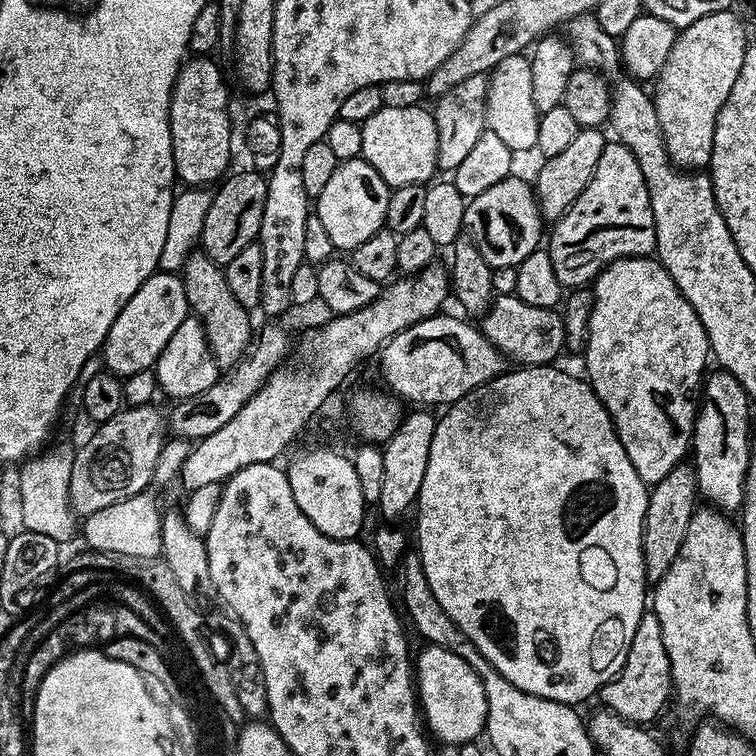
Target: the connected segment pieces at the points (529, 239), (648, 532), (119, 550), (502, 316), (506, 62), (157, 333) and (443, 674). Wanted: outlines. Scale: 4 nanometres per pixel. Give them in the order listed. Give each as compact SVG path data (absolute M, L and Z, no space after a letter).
M513 174L507 176L502 182L495 183L494 186L490 186L490 190L482 190L482 194L471 197L464 205L464 232L468 239L474 242L474 246L478 246L478 254L482 254L482 258L486 258L486 262L493 269L498 268L515 268L516 265L520 264L531 252L537 251L542 244L542 236L540 240L540 224L542 225L542 217L540 215L540 203L536 201L536 194L531 183L528 184L524 180L519 180L519 175Z
M682 462L662 478L662 482L651 485L644 519L644 578L645 581L661 580L674 566L674 558L680 556L682 541L686 539L686 526L698 507L698 489L696 486L696 469L691 463Z
M145 490L130 498L120 500L114 506L106 506L103 510L94 510L94 514L83 517L82 540L94 552L109 552L110 554L130 554L130 558L157 559L161 555L162 508L156 505L151 491Z
M497 295L492 307L483 313L478 327L484 337L495 346L501 357L517 360L520 366L548 366L561 351L566 348L568 332L564 329L563 315L556 308L539 308L530 306L530 302L522 302L516 295Z
M521 54L502 58L502 62L492 69L488 82L488 97L486 102L486 114L484 122L487 131L498 134L506 146L514 154L520 152L532 152L538 142L538 122L540 112L534 94L534 74L532 62L527 55Z
M153 272L146 282L142 282L134 298L122 306L118 318L114 318L114 326L110 326L102 349L105 369L121 378L138 374L138 370L155 369L156 360L162 350L166 350L166 342L170 342L174 330L182 326L189 314L183 279L175 272Z
M424 646L420 657L414 660L414 687L418 693L418 704L422 709L422 720L427 731L433 737L437 736L444 744L471 744L477 739L476 735L485 731L487 722L487 700L483 683L470 665L448 649Z

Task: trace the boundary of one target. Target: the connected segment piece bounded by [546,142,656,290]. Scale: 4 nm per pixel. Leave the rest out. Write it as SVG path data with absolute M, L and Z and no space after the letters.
M619 142L605 143L602 158L598 158L598 166L594 166L594 174L590 182L586 182L586 190L578 194L574 206L566 210L566 214L551 225L552 237L547 237L546 250L550 254L550 262L554 262L554 274L558 274L561 289L575 290L591 285L604 267L622 258L631 256L651 257L656 250L654 214L651 213L651 198L643 181L641 167L634 154L626 145Z

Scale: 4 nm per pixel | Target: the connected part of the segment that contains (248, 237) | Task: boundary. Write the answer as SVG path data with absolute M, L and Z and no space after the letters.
M233 171L219 187L215 189L210 210L206 213L199 243L205 256L223 266L259 237L268 181L259 171Z

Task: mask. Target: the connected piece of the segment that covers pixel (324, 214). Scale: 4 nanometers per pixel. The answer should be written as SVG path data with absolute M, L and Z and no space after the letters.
M364 159L342 160L337 163L322 194L314 200L314 214L322 218L322 226L326 226L326 234L330 234L333 249L351 250L362 246L366 238L385 227L389 191L388 183L380 177L378 170L374 170L374 166L370 166Z

